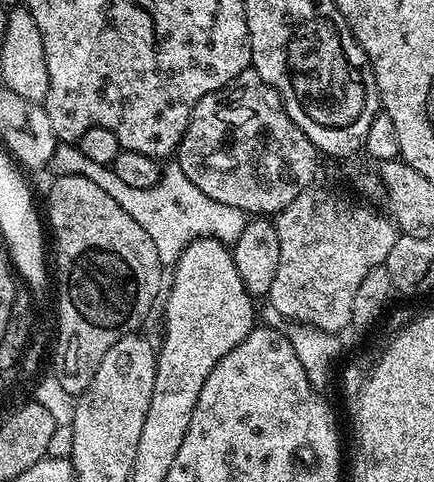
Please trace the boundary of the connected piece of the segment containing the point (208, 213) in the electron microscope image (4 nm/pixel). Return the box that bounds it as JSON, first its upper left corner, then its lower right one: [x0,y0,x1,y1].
[50,144,248,264]

